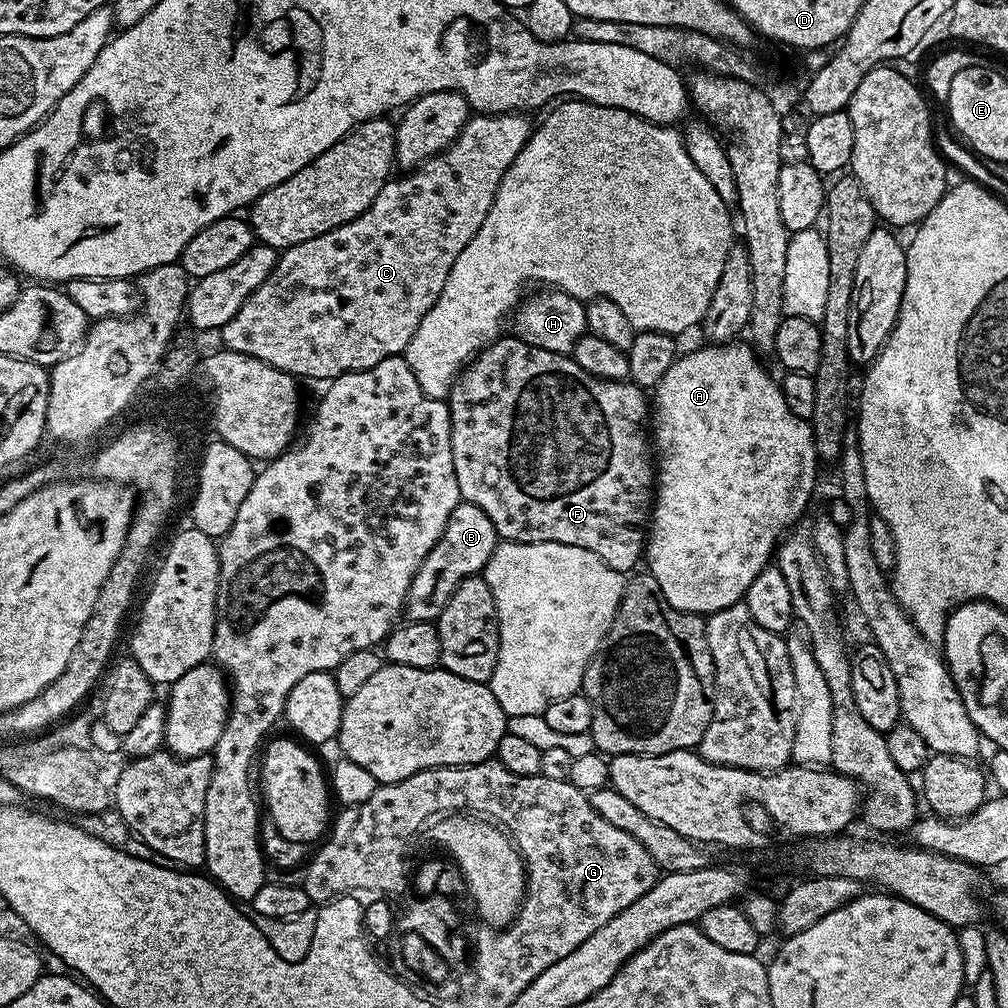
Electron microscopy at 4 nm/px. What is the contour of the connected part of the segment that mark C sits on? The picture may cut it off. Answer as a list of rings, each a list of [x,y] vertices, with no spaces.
[[[520,112],[473,115],[464,123],[464,129],[460,131],[460,136],[449,148],[442,150],[437,156],[432,156],[419,168],[400,174],[404,176],[398,177],[399,175],[397,175],[395,178],[389,178],[382,186],[378,198],[374,198],[372,205],[362,214],[358,214],[358,218],[354,218],[326,234],[318,234],[318,238],[310,238],[306,242],[298,242],[298,246],[283,249],[277,255],[274,270],[270,270],[266,282],[262,282],[262,286],[258,286],[258,290],[254,290],[254,294],[250,294],[250,298],[246,298],[246,302],[240,307],[238,314],[234,314],[234,318],[230,318],[230,322],[226,322],[226,326],[219,329],[218,336],[224,339],[223,347],[229,352],[241,352],[247,356],[258,358],[278,370],[289,372],[291,376],[297,378],[309,376],[310,379],[321,380],[321,382],[333,380],[347,372],[357,372],[366,370],[370,366],[378,366],[378,362],[382,362],[386,358],[401,355],[408,347],[410,338],[414,338],[414,330],[418,330],[418,322],[422,322],[422,318],[426,318],[426,314],[434,306],[438,294],[442,294],[442,286],[446,286],[450,266],[454,266],[458,254],[462,254],[462,250],[466,250],[466,242],[470,242],[470,238],[474,238],[474,234],[478,234],[482,222],[486,222],[486,214],[490,214],[492,203],[496,192],[500,189],[500,183],[506,170],[512,165],[514,158],[518,158],[518,154],[526,146],[528,139],[532,137],[533,121],[528,121],[524,116],[527,115]]]

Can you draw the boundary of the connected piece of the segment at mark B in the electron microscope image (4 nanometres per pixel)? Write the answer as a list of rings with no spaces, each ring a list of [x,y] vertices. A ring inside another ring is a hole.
[[[463,502],[454,506],[446,522],[446,530],[442,538],[438,538],[434,550],[426,554],[422,566],[418,566],[418,574],[414,574],[414,582],[410,582],[406,601],[407,619],[429,622],[437,620],[446,602],[450,602],[456,587],[466,578],[483,573],[497,543],[498,537],[494,530],[494,522],[490,522],[490,518],[486,518],[486,514],[478,510],[478,506]]]

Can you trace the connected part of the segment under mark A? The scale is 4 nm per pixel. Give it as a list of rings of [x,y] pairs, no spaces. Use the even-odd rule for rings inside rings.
[[[708,342],[703,346],[705,348],[696,348],[693,352],[677,355],[676,361],[670,366],[670,370],[666,370],[666,374],[662,374],[662,378],[656,384],[654,389],[654,424],[656,420],[656,432],[654,428],[654,503],[652,505],[652,519],[646,537],[646,568],[652,573],[652,577],[658,582],[658,586],[662,590],[662,594],[666,598],[666,602],[670,602],[670,606],[674,606],[683,612],[694,612],[697,614],[711,614],[722,610],[726,606],[741,603],[744,595],[750,590],[750,582],[754,582],[754,578],[758,578],[758,574],[766,567],[769,567],[770,561],[773,559],[774,553],[777,551],[778,541],[799,521],[799,516],[808,508],[808,503],[812,500],[812,491],[816,488],[816,467],[818,461],[816,459],[816,447],[814,446],[814,438],[812,437],[812,425],[807,420],[798,418],[798,414],[793,414],[790,406],[786,406],[786,398],[782,398],[782,390],[779,383],[760,365],[760,360],[755,356],[751,343],[745,342]]]

